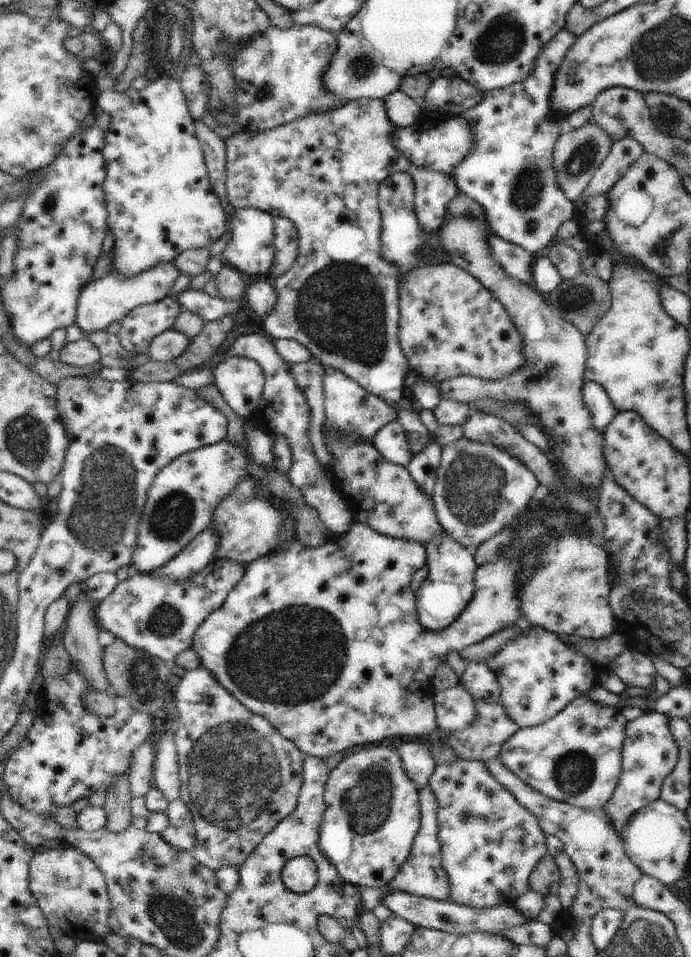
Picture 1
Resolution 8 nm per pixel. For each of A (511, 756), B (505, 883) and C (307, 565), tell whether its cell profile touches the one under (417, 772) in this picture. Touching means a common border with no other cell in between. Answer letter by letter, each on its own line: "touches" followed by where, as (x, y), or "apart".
A: apart
B: touches (431, 775)
C: touches (414, 739)

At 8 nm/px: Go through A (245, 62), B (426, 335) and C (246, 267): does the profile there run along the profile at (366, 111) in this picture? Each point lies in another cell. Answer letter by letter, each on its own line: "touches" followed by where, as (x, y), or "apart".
A: touches (280, 124)
B: touches (398, 333)
C: touches (256, 208)

